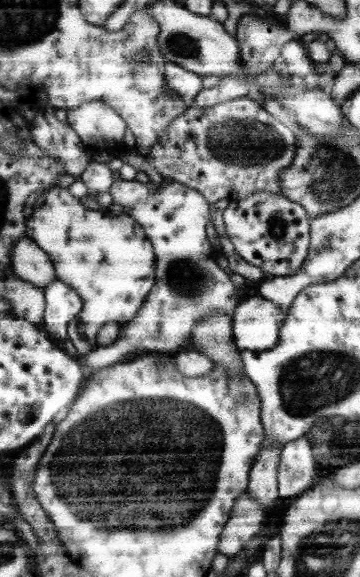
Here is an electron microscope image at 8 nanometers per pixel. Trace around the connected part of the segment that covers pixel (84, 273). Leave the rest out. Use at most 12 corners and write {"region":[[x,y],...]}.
{"region":[[45,190],[28,236],[83,299],[79,356],[129,322],[157,276],[154,245],[123,212]]}

